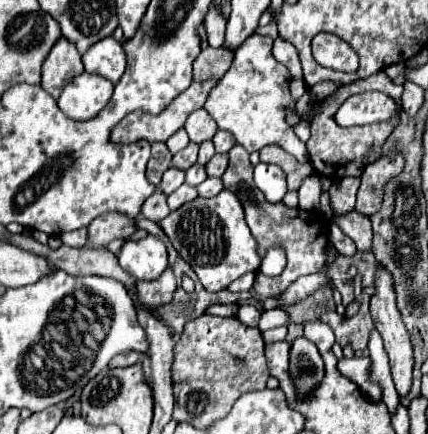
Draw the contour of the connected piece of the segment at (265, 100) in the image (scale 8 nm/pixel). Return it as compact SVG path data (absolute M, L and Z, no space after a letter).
M250 35L234 53L232 67L224 77L212 87L204 109L212 115L216 125L230 131L246 151L260 151L264 145L276 143L284 151L296 157L298 163L308 163L308 149L284 119L284 107L294 109L294 99L290 97L290 73L272 55L272 39L264 35Z

